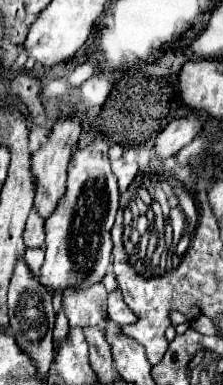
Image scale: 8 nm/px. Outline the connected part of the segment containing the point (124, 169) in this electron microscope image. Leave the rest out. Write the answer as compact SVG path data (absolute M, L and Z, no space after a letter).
M131 147L127 149L117 161L111 163L113 165L113 173L115 177L119 179L119 191L125 191L131 181L135 179L135 173L137 173L137 151Z

